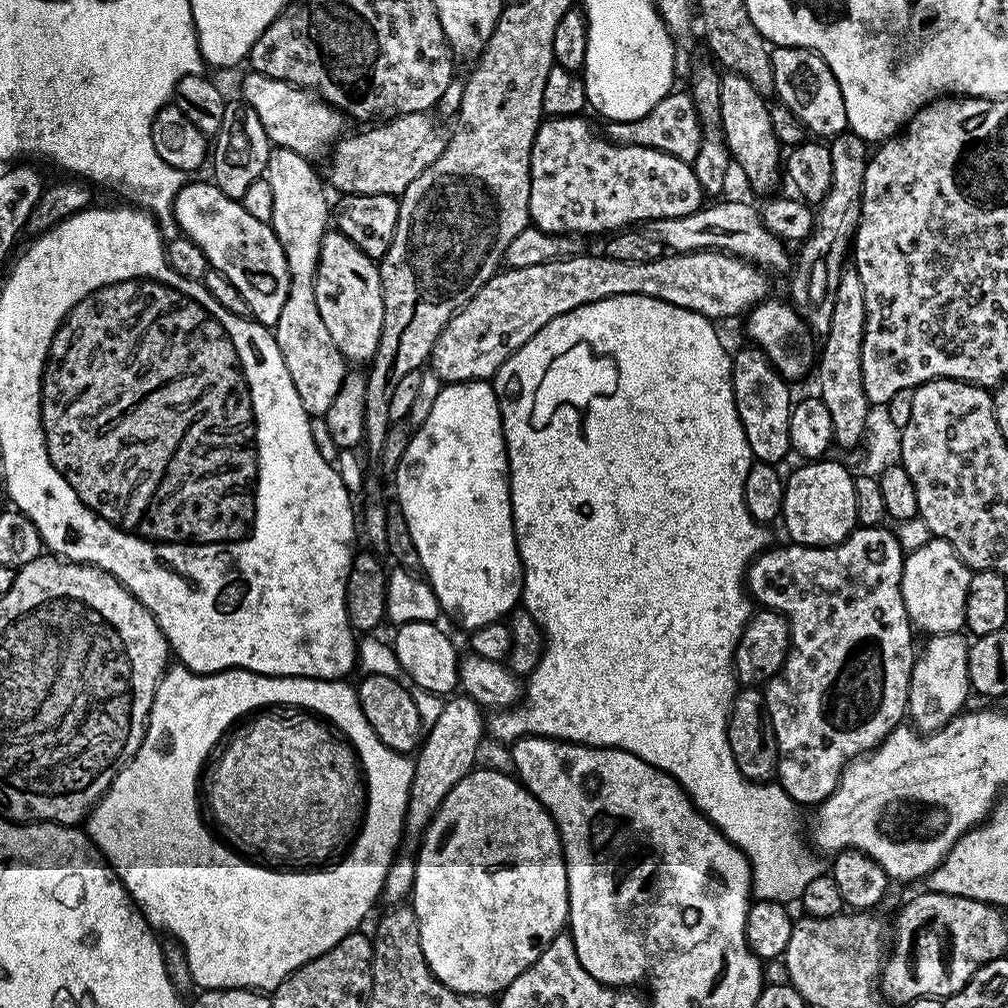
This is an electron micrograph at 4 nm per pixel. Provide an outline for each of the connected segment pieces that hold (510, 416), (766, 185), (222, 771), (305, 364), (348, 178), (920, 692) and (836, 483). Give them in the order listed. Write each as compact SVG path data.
M615 296L615 297L614 297L614 298L606 298L606 299L605 299L605 300L603 300L603 301L602 301L602 302L590 302L590 303L589 303L589 304L587 304L587 305L586 305L586 306L578 306L578 310L570 310L570 314L562 314L562 315L561 315L561 316L559 316L559 317L558 317L558 318L554 318L554 322L546 322L546 326L542 326L542 330L538 330L538 334L534 334L534 338L530 338L530 342L526 342L526 343L525 343L525 344L524 344L524 345L522 345L522 346L521 346L521 348L519 348L519 349L518 349L518 350L517 350L517 352L516 352L516 353L514 353L514 354L513 354L513 356L512 356L512 357L510 357L510 359L509 359L509 360L508 360L508 361L506 361L506 362L505 362L505 363L504 363L504 365L503 365L503 366L501 366L501 368L500 368L500 369L498 369L498 370L497 370L497 372L496 372L496 375L495 375L495 377L494 377L494 387L495 387L495 390L496 390L496 397L497 397L497 398L498 398L498 402L499 402L499 403L500 403L500 417L501 417L501 418L502 418L502 422L503 422L503 423L504 423L504 440L505 440L505 442L506 442L506 443L508 443L508 475L509 475L509 477L510 477L510 483L511 483L511 486L512 486L512 525L513 525L513 526L514 526L514 530L515 530L515 531L516 531L516 549L518 549L518 550L519 550L519 551L520 551L520 566L521 566L521 568L523 568L523 569L524 569L524 586L523 586L523 589L522 589L522 607L524 607L524 609L525 609L525 610L526 610L526 611L527 611L527 612L528 612L528 613L530 613L530 615L532 615L532 617L533 617L533 618L534 618L534 622L538 622L538 626L539 626L539 627L540 627L540 629L542 629L542 630L543 630L543 631L544 631L544 653L543 653L543 654L542 654L542 658L541 658L541 659L540 659L540 661L539 661L539 662L538 662L538 666L537 666L537 667L536 667L536 668L535 668L535 669L534 669L534 670L533 670L533 672L531 672L531 673L530 673L530 675L528 675L528 677L527 677L527 678L526 678L526 695L525 695L525 696L524 696L524 697L523 697L523 699L521 699L521 701L520 701L520 703L519 703L519 704L517 704L517 705L516 705L516 707L515 707L515 708L505 708L505 709L503 709L503 710L500 710L500 711L497 711L497 712L496 712L496 713L495 713L495 715L493 715L493 716L496 716L496 717L494 717L494 718L493 718L493 720L492 720L492 717L491 717L491 719L489 719L489 720L488 720L488 721L487 721L487 724L486 724L486 728L487 728L487 731L488 731L488 732L489 732L489 733L490 733L490 736L493 736L493 738L494 738L494 739L496 739L496 740L508 740L508 741L507 741L507 742L515 742L515 741L518 741L518 740L521 740L521 739L522 739L522 738L523 738L523 736L549 736L549 738L551 738L551 739L552 739L552 740L567 740L567 741L568 741L568 743L569 743L569 744L587 744L587 745L588 745L588 747L590 747L590 748L621 748L621 749L622 749L622 750L623 750L623 752L629 752L629 753L630 753L630 754L634 754L634 755L635 755L635 756L637 756L637 757L638 757L638 758L642 758L642 762L646 762L646 763L647 763L647 764L649 764L649 765L650 765L650 766L654 766L654 767L655 767L655 768L660 768L660 769L661 769L661 770L662 770L662 771L664 771L664 772L668 772L668 773L669 773L669 774L671 774L671 775L672 775L672 776L673 776L673 778L675 778L675 779L676 779L676 780L677 780L677 782L678 782L678 783L680 783L680 785L682 785L682 786L683 786L683 787L684 787L684 790L685 790L685 792L687 792L687 793L688 793L688 796L689 796L689 798L691 798L691 800L692 800L692 802L693 802L693 804L695 804L695 805L696 805L696 808L697 808L697 809L698 809L698 811L700 811L700 812L701 812L701 814L702 814L702 815L703 815L703 816L706 816L706 817L707 817L707 818L708 818L708 821L710 821L710 822L711 822L711 823L712 823L712 825L713 825L713 826L714 826L714 827L716 827L716 828L719 828L719 830L720 830L720 833L721 833L721 834L722 834L722 835L723 835L723 836L724 836L724 837L726 837L726 838L727 838L727 839L728 839L728 840L729 840L729 842L731 842L731 843L732 843L732 844L733 844L733 845L734 845L734 846L735 846L735 848L739 848L739 849L740 849L740 851L741 851L741 852L743 852L743 853L744 853L744 855L745 855L745 856L747 856L747 857L748 857L748 863L749 863L749 864L751 864L751 865L752 865L752 894L753 894L753 897L755 897L755 899L756 899L756 900L778 900L778 901L781 901L781 902L789 902L789 901L788 901L788 900L792 900L792 902L796 902L796 901L799 901L799 899L800 899L800 895L801 895L801 894L802 894L802 890L806 890L806 885L807 885L807 884L808 884L808 883L809 883L809 882L814 882L814 878L818 878L818 877L819 877L819 876L821 876L821 874L822 874L822 868L820 868L820 864L819 864L819 862L818 862L818 861L816 861L816 860L815 860L815 858L814 858L814 857L812 857L812 856L811 856L811 854L810 854L810 853L808 853L808 852L807 852L807 850L806 850L806 849L804 849L804 840L803 840L803 838L802 838L802 837L800 837L800 820L799 820L799 818L798 818L798 817L796 817L796 811L798 811L798 805L797 805L797 803L796 803L796 801L794 801L794 800L792 800L792 799L791 799L791 798L790 798L790 797L788 797L788 795L787 795L787 794L786 794L786 790L785 790L785 789L784 789L784 788L783 788L783 787L782 787L782 786L781 786L781 785L780 785L780 784L779 784L779 782L776 782L776 783L772 783L772 782L769 782L769 783L767 783L767 784L756 784L756 783L755 783L755 782L753 782L753 781L752 781L752 780L748 780L748 779L747 779L747 778L746 778L746 777L744 777L744 776L743 776L743 774L742 774L742 773L741 773L741 772L740 772L740 771L739 771L739 770L738 770L738 766L737 766L737 765L736 765L736 763L735 763L735 762L734 762L734 754L730 754L730 742L729 742L729 741L728 741L728 713L729 713L729 712L731 712L731 711L732 711L732 700L733 700L733 698L734 698L734 697L735 697L735 696L736 696L736 693L737 693L737 691L738 691L738 685L737 685L737 683L736 683L736 673L735 673L735 672L733 672L733 670L732 670L732 659L733 659L733 658L734 658L734 650L735 650L735 649L736 649L736 647L737 647L737 646L738 646L738 638L742 638L742 630L743 630L743 629L744 629L744 627L745 627L745 626L746 626L746 622L747 622L747 621L748 621L748 620L749 620L749 619L750 619L750 618L751 618L751 616L752 616L752 614L753 614L753 611L754 611L754 604L753 604L753 601L752 601L752 600L751 600L751 599L750 599L750 596L749 596L749 593L748 593L748 592L747 592L747 591L746 591L746 577L747 577L747 574L748 574L748 566L749 566L749 564L751 564L751 563L752 563L752 561L753 561L753 560L755 560L755 559L756 559L756 557L757 557L757 556L759 556L759 555L760 555L760 553L761 553L761 552L763 552L763 551L765 551L765 549L767 549L767 548L768 548L768 547L769 547L769 544L770 544L770 541L768 541L768 531L769 531L769 529L768 529L768 528L767 528L767 527L765 527L765 525L763 525L763 524L760 524L760 523L758 523L758 521L757 521L757 520L755 520L755 519L754 519L754 518L753 518L753 516L752 516L752 515L751 515L751 514L750 514L750 510L746 510L746 498L745 498L745 497L744 497L744 487L745 487L745 486L746 486L746 474L747 474L747 473L748 473L748 471L749 471L749 470L750 470L750 466L751 466L751 465L752 465L752 463L754 463L754 457L753 457L753 454L752 454L752 451L751 451L751 450L750 450L750 446L749 446L749 445L748 445L748 443L747 443L747 442L746 442L746 434L745 434L745 433L744 433L744 431L743 431L743 430L742 430L742 422L741 422L741 421L740 421L740 419L739 419L739 418L738 418L738 410L737 410L737 409L736 409L736 403L735 403L735 402L734 402L734 390L733 390L733 389L732 389L732 356L731 356L731 355L730 355L730 352L727 352L727 350L726 350L726 349L724 349L724 344L723 344L723 342L722 342L722 341L720 341L720 336L719 336L719 334L718 334L718 333L716 333L716 328L717 328L717 325L716 325L716 324L715 324L715 323L713 323L713 321L711 321L711 320L709 320L709 319L708 319L708 317L707 317L707 316L703 316L703 315L702 315L702 314L698 314L698 313L697 313L697 312L691 312L691 311L690 311L690 310L686 310L686 309L685 309L685 308L679 308L679 307L678 307L678 306L674 306L674 305L673 305L673 304L671 304L671 303L670 303L670 302L662 302L662 301L661 301L661 300L659 300L659 299L658 299L658 298L650 298L650 297L649 297L649 296Z
M733 72L721 75L718 91L722 110L722 130L724 139L728 141L731 159L735 163L736 160L740 163L740 168L754 191L771 193L771 188L782 180L782 145L774 138L768 113L769 105L765 97L760 96L758 90L754 90L754 86L746 82L746 78Z
M268 714L257 715L255 717L255 719L257 718L257 720L254 721L253 724L249 726L249 728L242 729L241 732L238 733L237 736L234 737L233 740L229 742L228 749L226 749L225 752L221 754L220 761L218 761L217 764L213 766L212 773L210 773L208 776L208 804L210 807L212 807L212 816L214 819L217 820L218 823L221 824L222 827L224 827L225 834L228 835L230 839L233 840L233 842L231 841L231 843L235 845L237 849L245 848L245 850L240 849L243 850L245 853L261 852L262 855L273 856L273 858L276 860L301 860L301 862L304 863L301 865L304 866L323 865L325 862L331 861L333 859L333 857L331 858L331 856L334 855L335 852L338 851L340 847L342 847L341 849L343 849L345 845L347 845L349 841L353 839L354 833L357 831L357 829L359 829L364 818L364 813L366 811L366 784L365 781L362 779L362 769L358 763L358 757L352 745L348 743L347 739L341 738L339 735L337 735L335 731L333 731L331 727L329 727L327 723L321 722L319 719L308 718L312 720L287 720L287 718L284 716L264 716L264 715Z
M273 147L266 178L270 182L270 191L274 193L274 214L270 223L286 254L290 274L290 290L274 326L274 341L278 350L282 350L286 370L290 370L290 378L294 382L294 390L298 390L298 398L302 398L302 406L313 418L323 417L324 412L330 410L330 402L334 402L334 394L338 394L346 375L346 361L338 346L334 346L334 338L330 338L326 331L314 298L320 246L330 228L330 200L328 204L324 197L325 181L321 177L320 181L308 164L311 163L307 156Z
M431 111L402 112L393 115L387 122L365 127L368 129L357 136L345 135L337 140L330 152L332 161L328 164L327 183L331 187L333 184L337 193L350 196L386 194L399 197L406 186L410 186L410 182L422 174L422 170L438 162L448 144L446 132L440 129L439 122L432 115Z
M963 631L938 632L927 637L924 653L915 657L908 691L907 719L917 732L931 734L945 728L955 716L965 711L970 697L968 687L969 637Z
M833 458L801 463L801 468L784 481L782 525L793 544L831 546L840 544L856 531L854 510L854 476Z

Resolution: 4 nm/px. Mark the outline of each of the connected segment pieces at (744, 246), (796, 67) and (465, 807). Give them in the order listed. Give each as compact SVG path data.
M720 198L707 206L701 206L694 214L678 218L658 218L647 221L646 230L669 253L673 252L729 252L758 268L787 273L790 268L790 256L785 241L775 236L760 221L759 211L751 208L744 200Z
M772 48L775 95L804 124L809 133L820 138L839 136L848 128L844 95L826 62L808 48Z
M477 767L475 770L463 776L446 794L442 806L434 814L430 826L424 835L415 853L416 877L410 893L410 906L416 911L418 926L420 927L420 941L422 942L422 954L426 954L426 962L430 970L450 990L470 994L471 996L495 997L503 992L518 974L522 974L533 962L554 942L556 936L565 931L568 923L568 879L566 878L566 866L564 865L564 850L560 847L560 836L556 832L556 824L552 815L532 797L532 793L516 779L515 775L504 772L495 772L492 768Z

